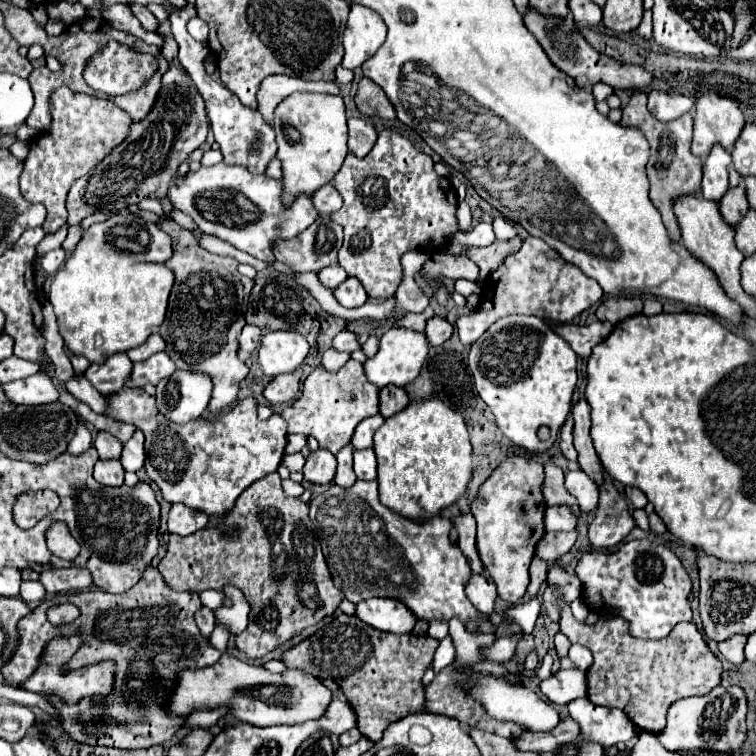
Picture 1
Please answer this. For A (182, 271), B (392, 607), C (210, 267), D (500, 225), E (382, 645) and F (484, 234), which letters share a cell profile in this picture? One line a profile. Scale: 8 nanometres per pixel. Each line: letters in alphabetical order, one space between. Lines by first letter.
A C
B
D
E
F

